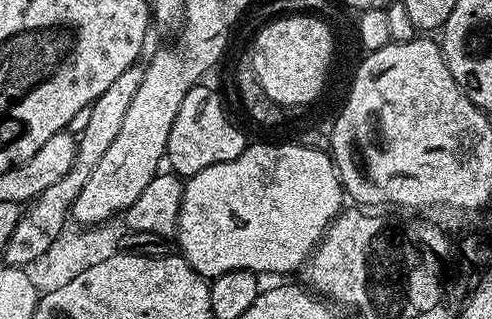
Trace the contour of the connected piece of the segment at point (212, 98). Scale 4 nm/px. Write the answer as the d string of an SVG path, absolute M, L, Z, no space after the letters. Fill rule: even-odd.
M195 86L183 97L183 105L179 105L179 113L175 113L175 125L171 125L171 137L167 137L168 166L170 163L173 166L170 168L182 177L199 173L199 169L207 169L207 165L235 161L247 146L244 133L229 120L220 93L205 86Z

